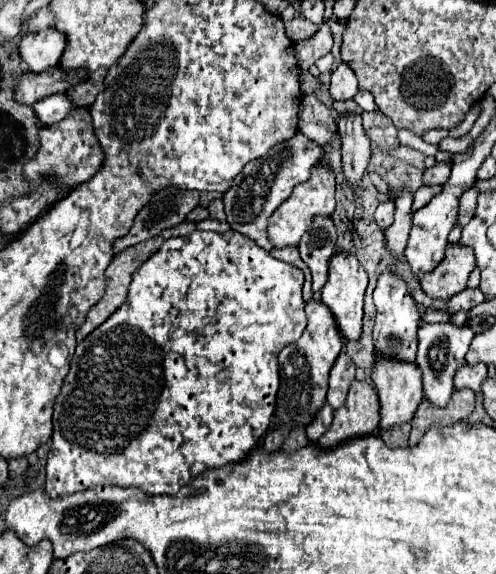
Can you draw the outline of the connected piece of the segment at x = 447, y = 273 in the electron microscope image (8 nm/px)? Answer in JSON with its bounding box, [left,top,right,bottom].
[420,244,474,300]

